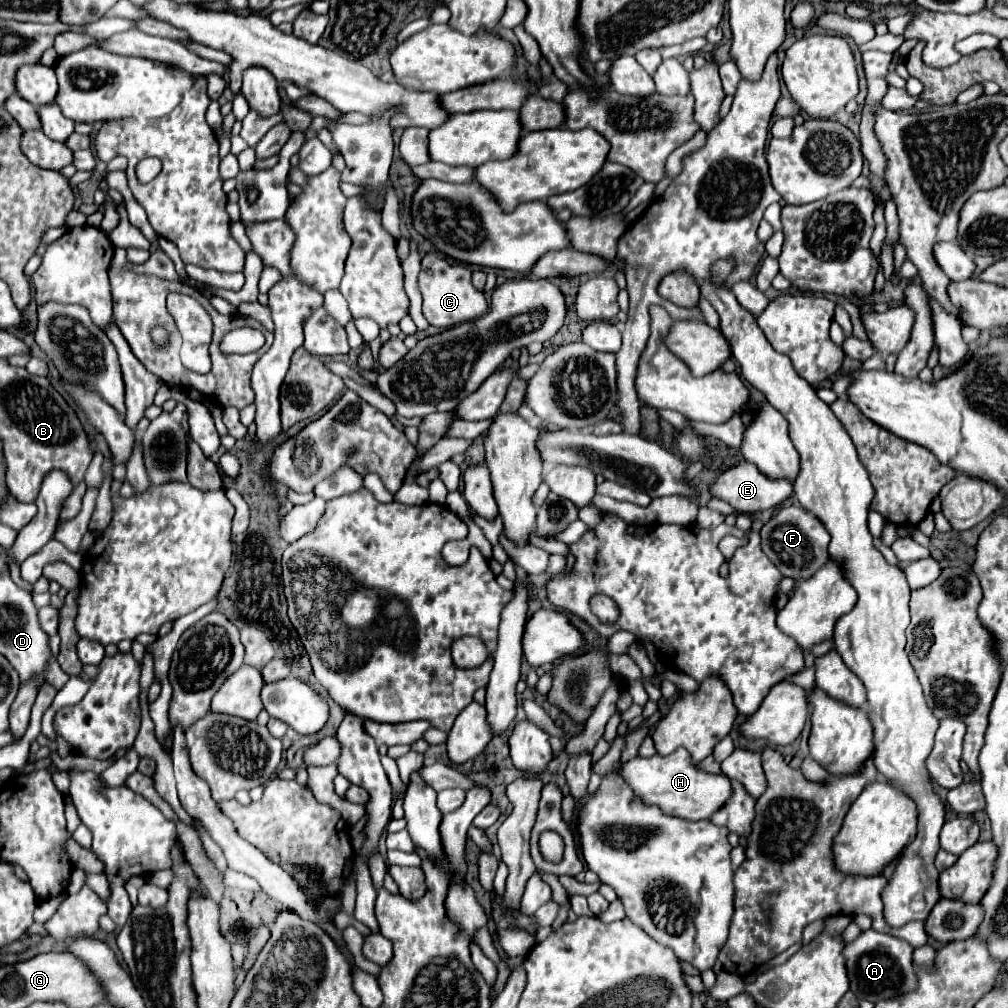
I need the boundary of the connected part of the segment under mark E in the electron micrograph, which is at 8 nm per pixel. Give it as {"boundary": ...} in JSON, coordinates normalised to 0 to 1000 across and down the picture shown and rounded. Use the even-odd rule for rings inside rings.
{"boundary":[[[735,458],[729,464],[719,466],[703,484],[707,494],[713,494],[721,500],[725,500],[733,510],[749,510],[763,504],[769,504],[775,496],[787,490],[787,480],[783,476],[763,476],[759,470],[753,468],[753,464],[745,458]]]}

